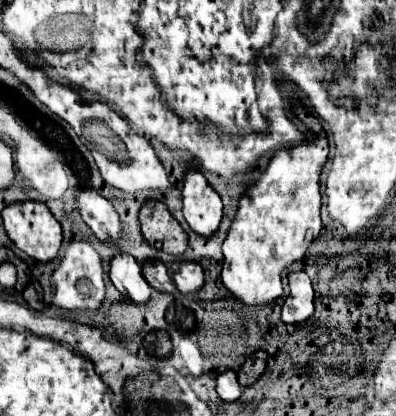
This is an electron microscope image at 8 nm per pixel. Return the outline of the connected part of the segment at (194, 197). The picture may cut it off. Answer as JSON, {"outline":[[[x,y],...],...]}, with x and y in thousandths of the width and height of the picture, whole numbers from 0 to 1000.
{"outline":[[[470,406],[460,435],[460,512],[505,565],[535,565],[561,526],[561,483],[500,406]]]}

